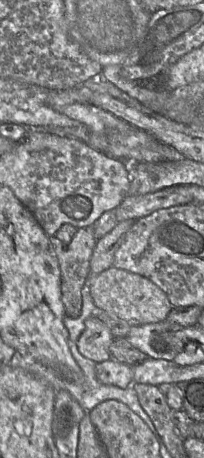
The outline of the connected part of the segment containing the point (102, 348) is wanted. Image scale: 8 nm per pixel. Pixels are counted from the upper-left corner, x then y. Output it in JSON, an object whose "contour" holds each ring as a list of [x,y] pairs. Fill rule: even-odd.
{"contour":[[[97,317],[85,321],[85,330],[77,341],[79,351],[88,359],[100,363],[111,359],[110,345],[114,339],[109,327]]]}

